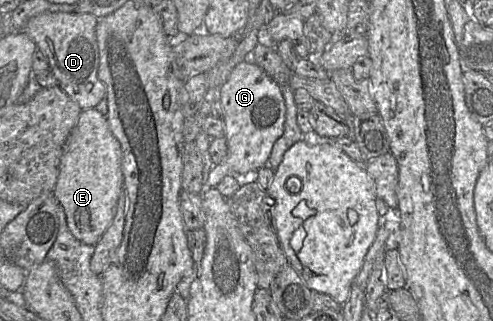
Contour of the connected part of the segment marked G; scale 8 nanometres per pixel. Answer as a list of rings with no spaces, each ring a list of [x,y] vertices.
[[[253,60],[235,66],[227,81],[218,90],[223,107],[223,122],[228,152],[225,160],[212,167],[205,189],[215,188],[227,175],[248,178],[268,165],[273,145],[282,136],[286,106],[280,86]]]

